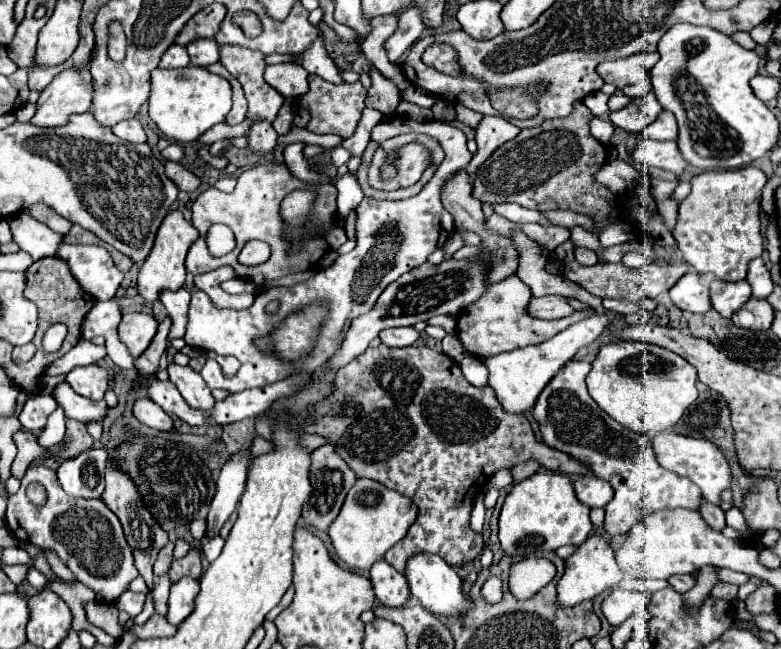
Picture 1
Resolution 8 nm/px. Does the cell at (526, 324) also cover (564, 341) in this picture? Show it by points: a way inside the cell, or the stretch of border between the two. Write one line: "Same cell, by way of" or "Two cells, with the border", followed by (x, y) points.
Two cells, with the border (500, 354), (512, 352), (517, 350), (517, 348), (546, 342), (559, 334), (559, 332), (566, 330), (569, 326), (585, 318), (590, 318), (593, 314)

